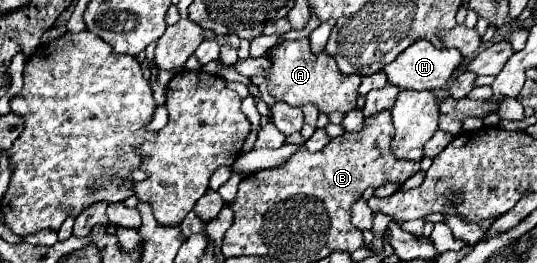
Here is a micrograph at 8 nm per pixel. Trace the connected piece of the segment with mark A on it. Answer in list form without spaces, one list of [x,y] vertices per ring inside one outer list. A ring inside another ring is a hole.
[[[309,39],[301,41],[285,41],[279,47],[269,51],[271,55],[271,73],[267,75],[269,93],[279,101],[289,105],[305,105],[313,103],[321,109],[321,113],[331,115],[333,111],[349,113],[357,103],[357,87],[361,85],[361,75],[343,75],[335,63],[335,57],[323,53],[311,53]]]

